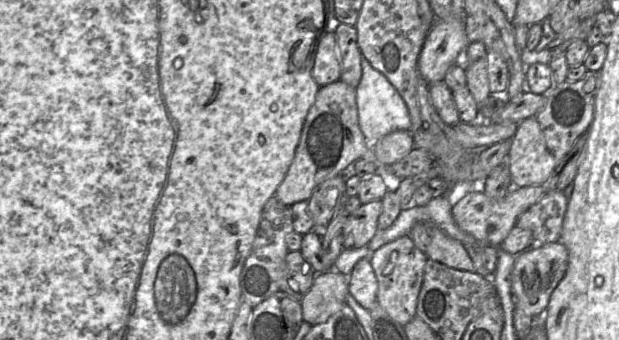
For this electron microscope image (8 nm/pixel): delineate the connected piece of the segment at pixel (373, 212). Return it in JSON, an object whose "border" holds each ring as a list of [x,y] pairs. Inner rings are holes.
{"border":[[[374,200],[361,204],[346,217],[343,226],[343,249],[357,249],[368,246],[378,231],[377,222],[382,210],[382,201]]]}

